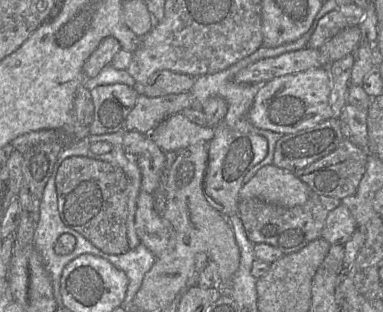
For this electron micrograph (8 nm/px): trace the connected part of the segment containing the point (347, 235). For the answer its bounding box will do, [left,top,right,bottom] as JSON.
[322,204,358,246]

